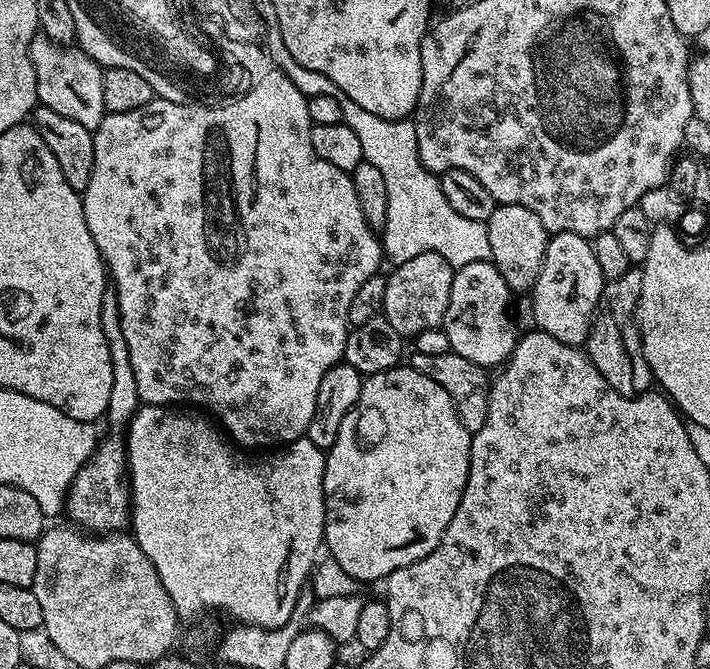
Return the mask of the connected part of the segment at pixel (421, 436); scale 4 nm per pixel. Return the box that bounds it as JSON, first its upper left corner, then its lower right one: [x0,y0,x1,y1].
[324,366,473,581]

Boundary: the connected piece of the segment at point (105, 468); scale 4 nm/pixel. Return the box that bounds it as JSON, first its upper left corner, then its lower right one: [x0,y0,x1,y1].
[66,435,132,534]

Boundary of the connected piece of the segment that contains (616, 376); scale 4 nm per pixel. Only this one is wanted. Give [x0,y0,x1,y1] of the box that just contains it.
[586,266,653,396]

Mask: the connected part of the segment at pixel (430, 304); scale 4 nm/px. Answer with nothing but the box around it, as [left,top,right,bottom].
[382,252,453,338]

